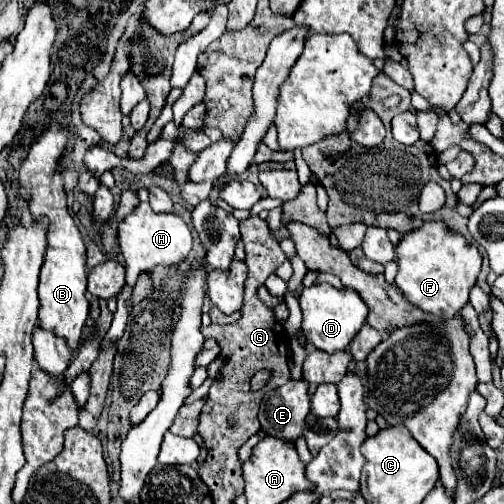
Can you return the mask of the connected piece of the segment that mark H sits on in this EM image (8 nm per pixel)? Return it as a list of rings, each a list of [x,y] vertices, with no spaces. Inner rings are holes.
[[[140,202],[118,226],[118,240],[120,240],[120,252],[126,260],[126,283],[122,289],[122,292],[118,294],[118,310],[114,314],[114,322],[106,334],[106,338],[102,340],[108,342],[108,340],[114,340],[116,336],[122,336],[124,332],[124,326],[126,326],[126,320],[128,320],[128,310],[124,308],[126,306],[126,298],[130,296],[130,290],[134,287],[134,282],[138,279],[140,272],[146,272],[146,270],[152,270],[156,266],[178,266],[180,260],[186,258],[186,254],[190,252],[192,248],[192,234],[190,234],[190,228],[184,224],[184,220],[176,214],[158,214],[150,208],[148,202]]]

